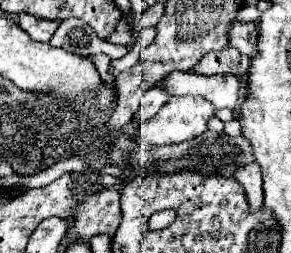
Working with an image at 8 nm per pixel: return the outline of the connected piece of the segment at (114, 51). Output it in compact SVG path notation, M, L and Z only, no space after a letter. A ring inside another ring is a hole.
M64 20L60 22L58 32L50 40L50 46L64 48L66 52L74 52L78 56L92 56L92 54L106 54L110 58L122 58L132 46L116 46L96 36L94 28L88 26L84 20Z

